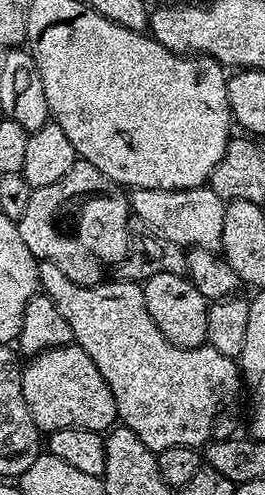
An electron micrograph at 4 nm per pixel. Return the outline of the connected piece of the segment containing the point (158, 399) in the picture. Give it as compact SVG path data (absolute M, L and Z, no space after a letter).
M39 263L39 286L42 294L50 297L53 305L69 321L74 346L81 348L97 365L101 377L109 385L115 398L115 413L122 426L133 429L150 451L156 453L174 447L206 448L216 439L230 439L239 427L239 394L245 384L236 360L217 353L210 345L184 349L169 342L165 333L153 325L149 309L145 309L142 286L135 281L104 281L94 287L77 285L52 263Z

